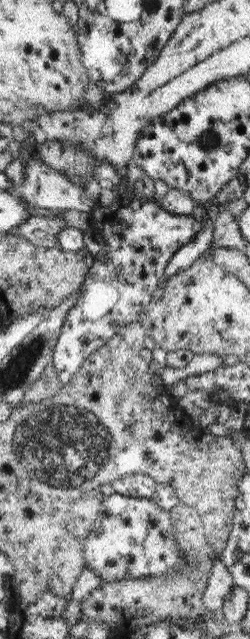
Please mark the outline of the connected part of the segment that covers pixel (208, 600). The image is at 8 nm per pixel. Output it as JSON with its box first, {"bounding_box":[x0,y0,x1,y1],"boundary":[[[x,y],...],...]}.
{"bounding_box":[202,558,233,615],"boundary":[[[219,558],[216,559],[202,594],[202,603],[205,604],[208,615],[221,611],[225,597],[233,591],[233,585],[231,572]]]}

